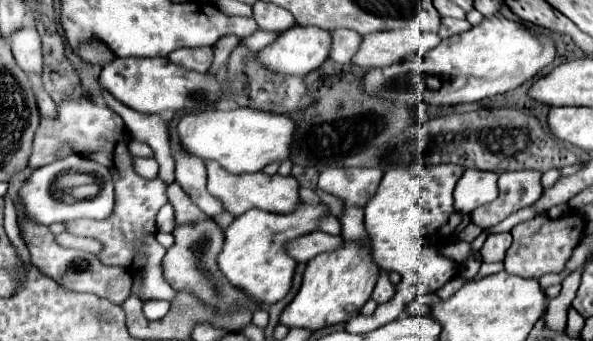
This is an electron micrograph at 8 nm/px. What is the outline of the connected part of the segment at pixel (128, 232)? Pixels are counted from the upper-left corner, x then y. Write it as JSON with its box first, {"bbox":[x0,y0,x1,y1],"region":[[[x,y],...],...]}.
{"bbox":[27,97,177,301],"region":[[[87,97],[81,99],[65,99],[57,107],[57,117],[41,117],[39,129],[35,133],[33,149],[29,155],[27,167],[37,169],[43,165],[53,163],[59,157],[61,147],[69,147],[71,153],[79,153],[81,157],[93,155],[95,147],[95,161],[101,161],[101,165],[109,167],[113,185],[115,185],[115,209],[109,219],[73,219],[65,223],[65,231],[77,237],[91,237],[101,243],[101,251],[97,253],[97,259],[105,265],[121,267],[133,277],[131,295],[137,295],[141,301],[151,299],[165,299],[173,301],[177,295],[173,287],[163,279],[163,267],[161,261],[167,253],[163,245],[157,243],[155,233],[155,215],[157,211],[167,203],[167,183],[163,183],[159,177],[147,181],[145,177],[137,175],[133,171],[133,155],[129,153],[129,133],[123,123],[123,119],[111,111],[107,105],[97,105]]]}

